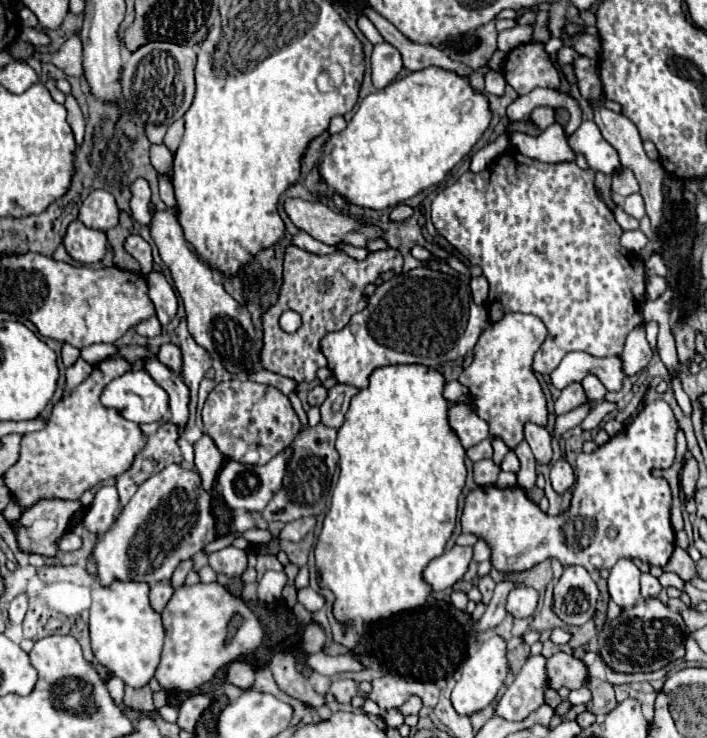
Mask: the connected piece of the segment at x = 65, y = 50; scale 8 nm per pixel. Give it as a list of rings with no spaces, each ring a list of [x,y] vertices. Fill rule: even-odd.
[[[73,34],[71,38],[65,40],[65,44],[57,50],[57,52],[49,52],[49,54],[41,54],[37,51],[33,56],[43,63],[55,64],[57,68],[61,68],[67,76],[81,76],[83,66],[81,66],[81,54],[83,54],[83,44],[81,44],[81,36]]]

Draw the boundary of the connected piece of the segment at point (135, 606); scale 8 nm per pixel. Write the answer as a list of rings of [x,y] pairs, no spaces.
[[[115,580],[109,588],[101,588],[99,584],[93,586],[89,624],[95,660],[103,664],[111,674],[119,676],[127,686],[143,688],[157,670],[165,636],[161,616],[149,606],[149,586],[145,582],[119,580]]]

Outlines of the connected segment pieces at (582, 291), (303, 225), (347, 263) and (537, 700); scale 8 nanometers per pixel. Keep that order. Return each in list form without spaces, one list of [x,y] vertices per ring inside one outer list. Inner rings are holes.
[[[513,148],[513,150],[507,150],[501,156],[497,156],[497,160],[493,160],[487,166],[487,170],[477,172],[477,174],[475,172],[465,172],[453,186],[449,186],[441,194],[437,194],[437,198],[431,204],[431,220],[433,220],[433,226],[437,228],[437,232],[455,250],[459,250],[473,266],[481,266],[483,276],[489,282],[489,296],[487,296],[485,308],[487,308],[487,314],[489,314],[491,322],[501,320],[501,316],[505,316],[509,312],[527,312],[527,314],[535,314],[543,320],[549,334],[547,334],[547,340],[541,344],[539,352],[533,358],[533,370],[543,374],[543,376],[551,374],[559,366],[563,356],[567,352],[573,352],[573,350],[583,350],[583,352],[589,352],[589,354],[599,356],[599,358],[603,358],[603,356],[621,356],[627,334],[633,328],[645,324],[643,322],[643,304],[645,304],[645,266],[643,266],[643,260],[639,258],[639,254],[635,254],[635,252],[621,246],[619,238],[623,234],[623,228],[617,224],[617,220],[615,220],[613,212],[607,208],[607,204],[599,198],[599,194],[595,190],[595,172],[591,168],[583,170],[575,162],[557,162],[557,164],[539,162],[539,160],[523,156],[519,150]]]
[[[287,198],[283,208],[291,222],[313,236],[315,240],[335,246],[347,242],[353,246],[365,246],[371,238],[379,238],[381,230],[375,226],[359,226],[353,218],[333,212],[321,202],[307,202],[299,198]]]
[[[289,244],[285,248],[285,258],[283,258],[283,284],[281,284],[279,300],[261,316],[263,348],[259,354],[259,364],[265,370],[293,378],[295,382],[315,380],[317,370],[327,366],[327,360],[319,348],[321,338],[327,332],[341,330],[355,312],[365,308],[367,298],[363,296],[363,290],[367,284],[373,284],[381,272],[401,270],[401,266],[403,266],[403,256],[395,248],[369,252],[365,260],[355,260],[339,250],[327,256],[317,256]],[[321,282],[329,282],[329,290],[321,290],[319,288]],[[285,310],[295,310],[303,318],[301,328],[293,334],[287,334],[279,328],[279,316]]]
[[[529,656],[515,682],[497,702],[497,716],[521,722],[545,702],[545,658]]]

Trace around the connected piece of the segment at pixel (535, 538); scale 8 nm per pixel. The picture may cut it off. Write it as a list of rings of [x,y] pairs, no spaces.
[[[665,400],[647,404],[621,432],[617,432],[607,444],[599,446],[591,454],[577,456],[577,482],[573,500],[567,512],[559,516],[547,516],[537,504],[533,504],[521,486],[513,488],[475,488],[465,496],[461,528],[463,534],[475,534],[491,548],[491,564],[495,570],[511,574],[525,572],[543,560],[557,558],[563,566],[583,566],[591,574],[601,568],[611,568],[621,556],[637,558],[649,566],[665,566],[675,548],[675,532],[669,518],[671,490],[665,478],[653,476],[653,470],[665,470],[675,460],[675,434],[677,420]]]

